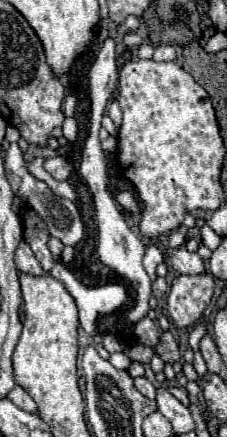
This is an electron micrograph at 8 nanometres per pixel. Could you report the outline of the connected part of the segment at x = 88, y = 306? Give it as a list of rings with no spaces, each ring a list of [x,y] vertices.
[[[56,262],[54,268],[50,270],[54,278],[64,282],[66,290],[72,294],[72,298],[78,304],[78,314],[80,314],[80,326],[86,330],[90,336],[97,333],[96,320],[100,316],[112,314],[126,302],[126,290],[120,284],[104,284],[96,288],[84,286],[62,262]]]

